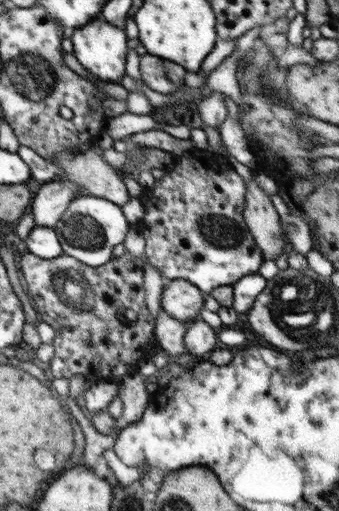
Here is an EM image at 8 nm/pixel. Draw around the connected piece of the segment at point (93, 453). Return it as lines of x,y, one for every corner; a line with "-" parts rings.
75,410
75,418
81,425
81,429
85,435
86,445
83,465
93,470
94,467
98,465
98,457
100,457
106,449
113,449
119,430
112,430
108,435
100,433
93,426
92,421
86,418
82,410

